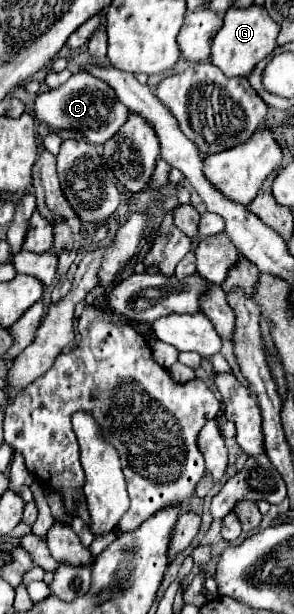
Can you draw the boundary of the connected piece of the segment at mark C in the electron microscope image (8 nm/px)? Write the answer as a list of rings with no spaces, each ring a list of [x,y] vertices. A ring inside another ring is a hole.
[[[78,72],[72,74],[62,86],[38,94],[34,102],[34,116],[52,130],[74,130],[84,134],[84,138],[92,144],[104,144],[126,122],[128,108],[114,96],[114,90],[110,90],[108,84],[88,72]]]

